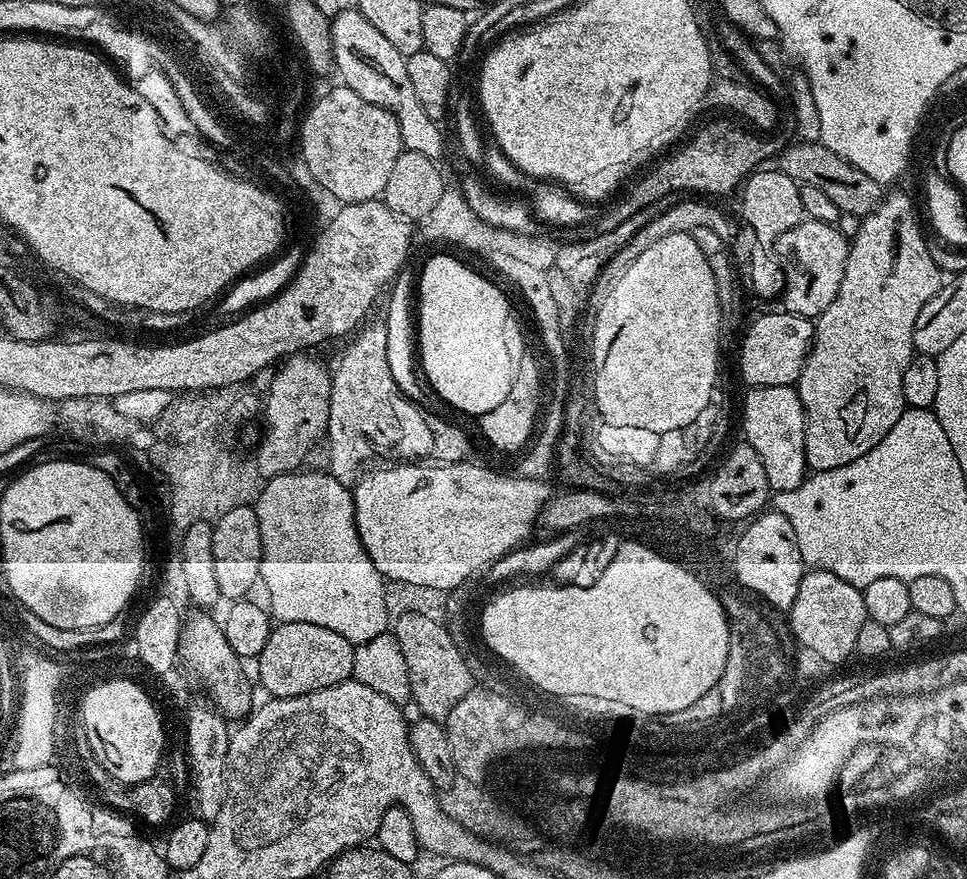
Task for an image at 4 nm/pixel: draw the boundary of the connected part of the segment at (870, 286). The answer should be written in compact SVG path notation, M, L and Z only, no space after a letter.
M892 192L880 205L860 221L860 229L850 241L842 286L826 310L815 317L816 333L798 381L800 401L804 407L806 462L812 472L834 470L862 458L898 422L906 407L902 398L902 374L910 366L914 349L914 322L922 306L934 298L942 283L942 271L930 256L928 240L920 229L916 208L904 192Z

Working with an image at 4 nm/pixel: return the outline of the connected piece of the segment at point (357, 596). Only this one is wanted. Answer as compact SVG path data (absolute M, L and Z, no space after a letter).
M297 470L284 473L269 479L260 489L260 493L254 500L256 517L258 518L258 530L262 538L262 558L260 559L260 580L268 587L268 600L270 612L280 622L314 622L314 626L326 626L326 630L334 630L334 634L343 632L356 632L356 645L364 643L364 632L376 632L378 635L387 633L390 628L390 616L388 620L388 596L384 593L386 581L378 574L374 562L366 554L362 542L358 538L356 519L354 518L354 502L352 501L352 488L347 484L338 482L332 473L327 470L321 472L304 472Z

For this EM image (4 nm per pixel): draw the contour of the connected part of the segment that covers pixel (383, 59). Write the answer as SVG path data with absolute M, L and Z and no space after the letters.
M342 8L335 13L330 20L330 29L332 31L332 62L335 71L340 71L343 87L354 90L358 98L366 98L374 106L386 109L396 117L400 127L400 142L407 151L414 154L426 154L426 158L440 162L444 156L444 132L440 129L441 125L434 118L430 118L423 109L418 95L414 92L413 83L410 82L410 75L407 74L406 57L394 46L390 46L390 41L378 31L366 18L362 18L359 8Z

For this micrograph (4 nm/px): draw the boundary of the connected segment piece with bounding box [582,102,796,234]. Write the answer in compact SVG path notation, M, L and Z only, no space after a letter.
M790 102L779 105L778 126L783 129L783 134L769 135L768 141L760 142L758 138L760 136L755 131L743 125L731 124L725 118L718 118L708 123L680 150L675 149L665 155L664 159L656 165L653 163L637 184L629 183L612 200L617 199L609 208L602 210L600 208L595 213L594 219L582 225L583 231L588 234L606 234L606 230L614 230L614 226L626 222L630 214L638 214L638 210L646 210L646 206L662 197L686 193L711 196L710 194L726 194L735 187L737 189L752 172L763 165L762 162L768 159L771 161L787 148L790 141L795 139L796 114Z

